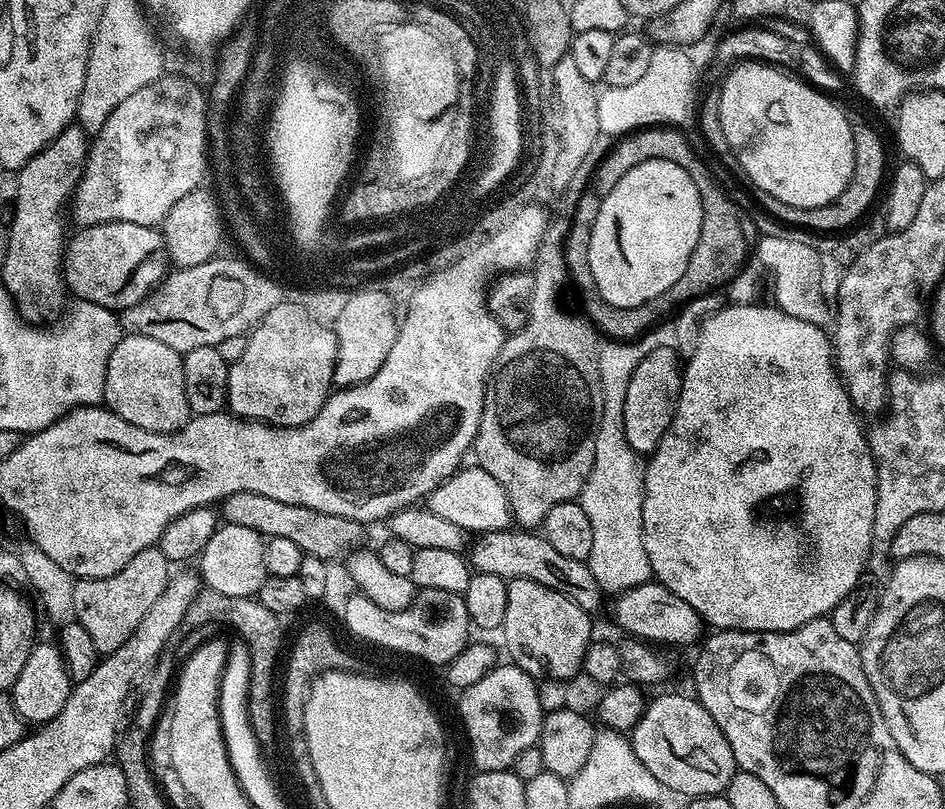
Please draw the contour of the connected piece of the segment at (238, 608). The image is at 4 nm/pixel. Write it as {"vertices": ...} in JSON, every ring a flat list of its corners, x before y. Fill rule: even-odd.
{"vertices":[[202,590,196,595,195,602,190,606,186,617,187,623,200,628,203,624,225,624,237,632,245,647,248,648,250,676,248,684,248,714,252,730,258,739,266,738,266,730,270,727,272,717,267,713,267,693,274,687,278,676,276,659,280,656,280,624,281,617,276,616,266,606,262,606,259,598,230,598,226,594,218,594],[276,676,276,678,275,678],[274,679,275,680,272,680]]}

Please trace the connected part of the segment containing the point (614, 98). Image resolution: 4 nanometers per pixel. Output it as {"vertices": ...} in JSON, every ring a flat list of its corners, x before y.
{"vertices":[[675,44,653,47,646,75,630,86,605,87,597,95,598,126,606,137,619,138,638,128,677,126,693,119,698,108,696,64,688,57,689,49]]}

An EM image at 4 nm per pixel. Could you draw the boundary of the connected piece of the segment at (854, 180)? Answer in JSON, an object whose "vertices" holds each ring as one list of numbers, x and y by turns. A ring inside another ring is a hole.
{"vertices":[[856,124,854,128,856,137,856,153,854,154,854,170,850,174,850,182,846,182,846,186,842,190,842,194,838,194,838,198,834,198,834,202,826,202,826,206,814,206,813,208,799,208,798,206,786,206,786,202,778,202,778,198,774,198,774,194,766,194,766,190,755,190,754,198,761,204,763,211,771,216,774,220,779,220,782,224,787,224,794,228,806,228,809,232,819,232,821,234,840,234,845,230,851,229,853,226,859,225,861,221,869,215,872,203,876,200,876,195,881,195,882,185,886,180,886,172,884,176,884,140,871,128,868,124]]}

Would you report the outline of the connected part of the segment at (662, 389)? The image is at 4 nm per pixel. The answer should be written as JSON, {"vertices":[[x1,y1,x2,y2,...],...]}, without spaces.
{"vertices":[[675,348,653,350,638,363,634,374,630,374,624,407,624,433,626,442,630,442,634,451,650,454,656,449,658,442,662,442,662,434,666,434,678,406,681,375,682,357]]}

